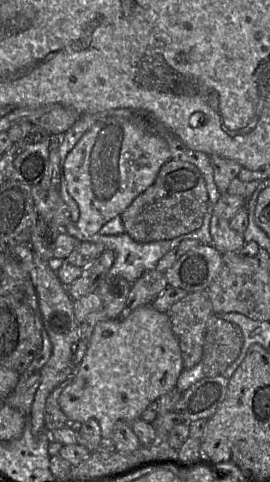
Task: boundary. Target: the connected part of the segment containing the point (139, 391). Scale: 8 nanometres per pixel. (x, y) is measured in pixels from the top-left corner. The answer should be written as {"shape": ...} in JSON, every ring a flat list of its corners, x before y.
{"shape":[[152,304,136,308,126,317,97,323,72,381,61,392,58,403,64,414,76,425,96,419,101,436,112,441,113,428,118,420,131,424,141,417,150,403,176,387,183,371,183,360,178,341,172,331,167,313,157,311]]}

